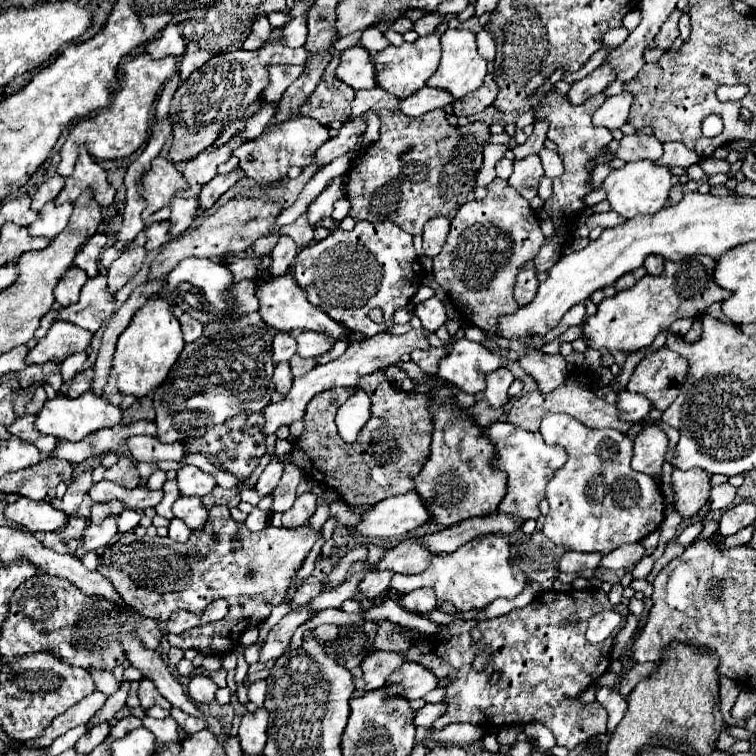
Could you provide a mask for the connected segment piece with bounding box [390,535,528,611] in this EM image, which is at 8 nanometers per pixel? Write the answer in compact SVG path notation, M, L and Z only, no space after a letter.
M486 535L474 537L470 543L462 545L452 553L434 555L432 565L418 573L418 575L394 575L390 587L396 589L400 595L410 593L420 587L432 587L436 591L438 601L452 603L458 611L470 609L484 609L498 597L514 599L524 585L528 583L526 575L516 567L508 565L510 559L510 541L506 535Z

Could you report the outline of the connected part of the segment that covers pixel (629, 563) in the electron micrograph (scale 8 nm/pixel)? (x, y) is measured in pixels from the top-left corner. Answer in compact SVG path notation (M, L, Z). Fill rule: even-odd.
M630 543L630 545L622 545L610 553L606 553L600 561L600 565L604 569L632 569L642 557L646 555L646 549L640 543Z

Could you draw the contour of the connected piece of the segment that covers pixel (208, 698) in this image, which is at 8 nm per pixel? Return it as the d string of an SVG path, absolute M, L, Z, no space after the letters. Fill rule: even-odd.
M196 675L190 679L188 693L196 703L212 703L216 691L218 691L218 685L208 675Z

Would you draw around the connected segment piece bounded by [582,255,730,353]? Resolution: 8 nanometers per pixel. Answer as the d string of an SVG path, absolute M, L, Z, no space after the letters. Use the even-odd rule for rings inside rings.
M696 255L696 257L690 257L690 259L680 261L680 263L666 261L662 275L658 275L658 277L646 275L634 287L630 287L626 291L620 291L614 297L606 297L598 305L598 313L594 317L586 317L586 321L582 325L584 339L588 339L590 347L600 349L600 351L626 351L626 353L632 353L632 351L640 351L642 347L650 347L652 341L656 339L656 335L662 329L668 329L676 319L700 317L712 303L726 301L730 297L730 291L716 285L714 269L716 269L716 261L712 257L706 257L706 255Z

